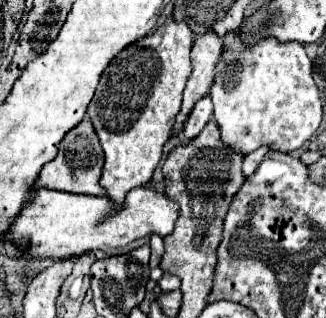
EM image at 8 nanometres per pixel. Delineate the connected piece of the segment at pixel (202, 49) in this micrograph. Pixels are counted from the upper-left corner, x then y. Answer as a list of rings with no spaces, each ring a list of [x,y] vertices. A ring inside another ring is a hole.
[[[208,31],[202,37],[198,37],[192,45],[192,73],[188,77],[186,89],[184,89],[184,99],[182,99],[182,109],[176,115],[176,125],[174,125],[174,133],[178,135],[184,129],[184,121],[188,119],[188,113],[192,113],[192,105],[196,105],[196,101],[200,101],[200,97],[206,97],[212,81],[214,81],[214,73],[216,73],[216,61],[220,61],[220,53],[224,51],[224,41],[220,37],[216,37],[216,33]]]

